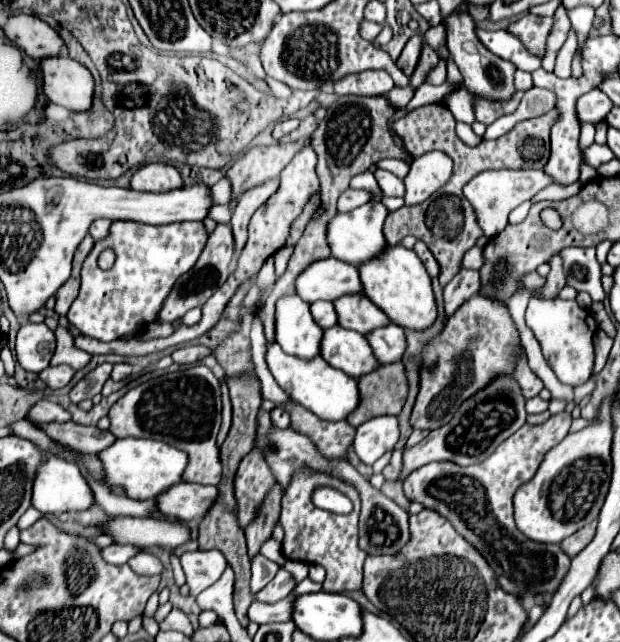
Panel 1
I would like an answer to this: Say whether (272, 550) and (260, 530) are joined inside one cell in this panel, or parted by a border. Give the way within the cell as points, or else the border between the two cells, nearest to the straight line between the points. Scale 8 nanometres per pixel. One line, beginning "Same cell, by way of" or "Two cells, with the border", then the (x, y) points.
Two cells, with the border (259, 553), (261, 545), (263, 545), (263, 543), (267, 539), (270, 539), (272, 537)

